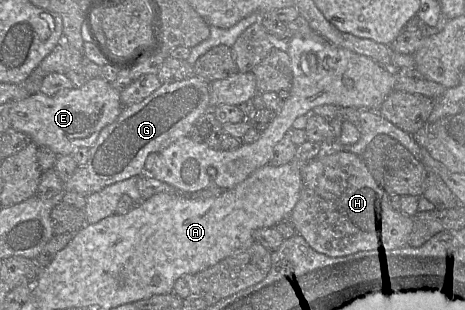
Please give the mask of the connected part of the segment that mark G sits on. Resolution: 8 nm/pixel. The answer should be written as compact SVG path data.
M199 76L164 83L144 100L123 108L117 119L104 127L90 148L89 159L83 166L78 166L73 175L64 182L64 190L88 196L116 182L132 176L144 174L144 165L150 153L159 153L181 137L188 136L197 119L211 110L210 83Z

